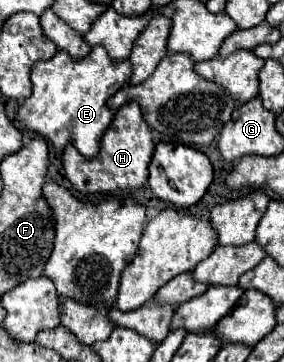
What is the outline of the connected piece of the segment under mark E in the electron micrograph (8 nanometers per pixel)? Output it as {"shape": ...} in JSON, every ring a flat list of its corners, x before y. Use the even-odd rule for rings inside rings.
{"shape":[[97,46,91,50,89,56,85,56,83,60,71,60,67,52,57,52,53,58,37,62,31,68,31,82,33,82,33,94,19,106,17,110,17,120,31,132,39,134,41,138,45,138,55,154,63,154,63,150,71,144,79,150,81,156,91,158,99,152,101,148,101,138,105,134,105,130,111,124,111,110,107,108,107,100,125,86,125,82,129,80,131,74,131,64,125,62,113,62,109,58,109,54,105,52,105,48]]}

